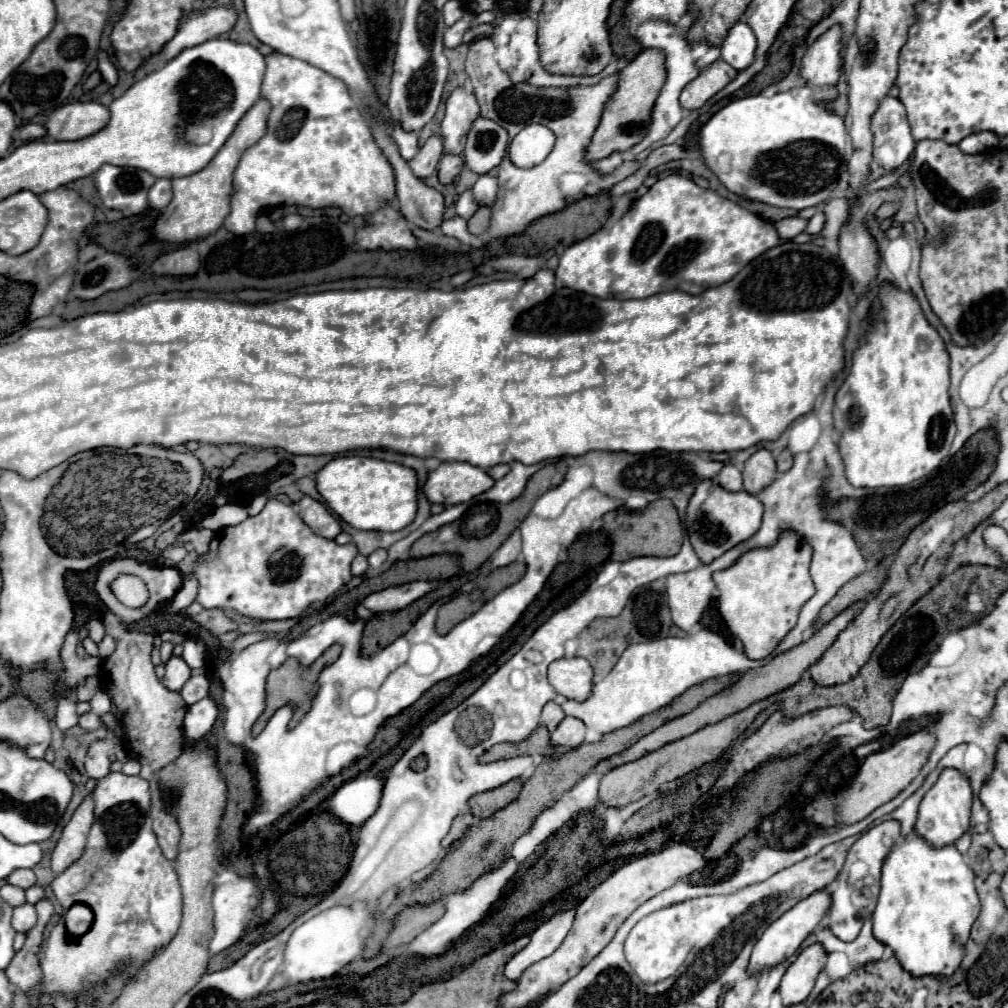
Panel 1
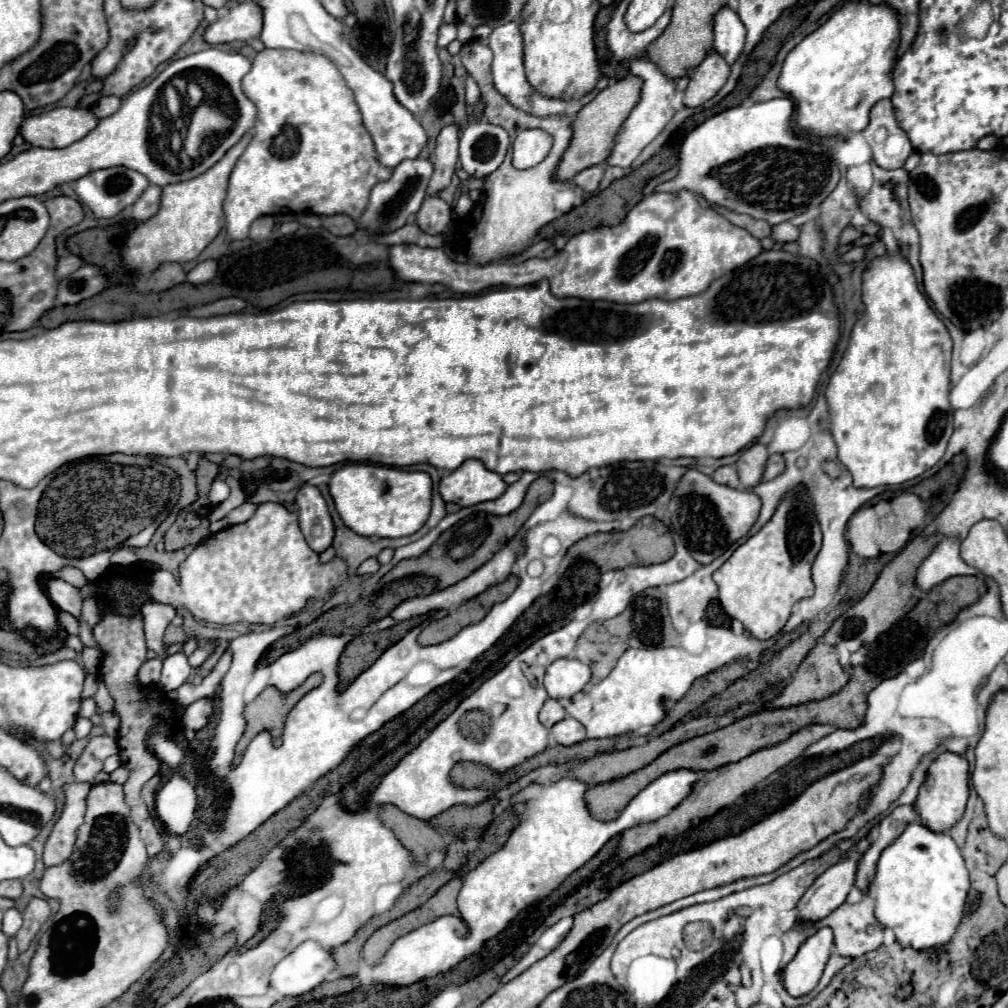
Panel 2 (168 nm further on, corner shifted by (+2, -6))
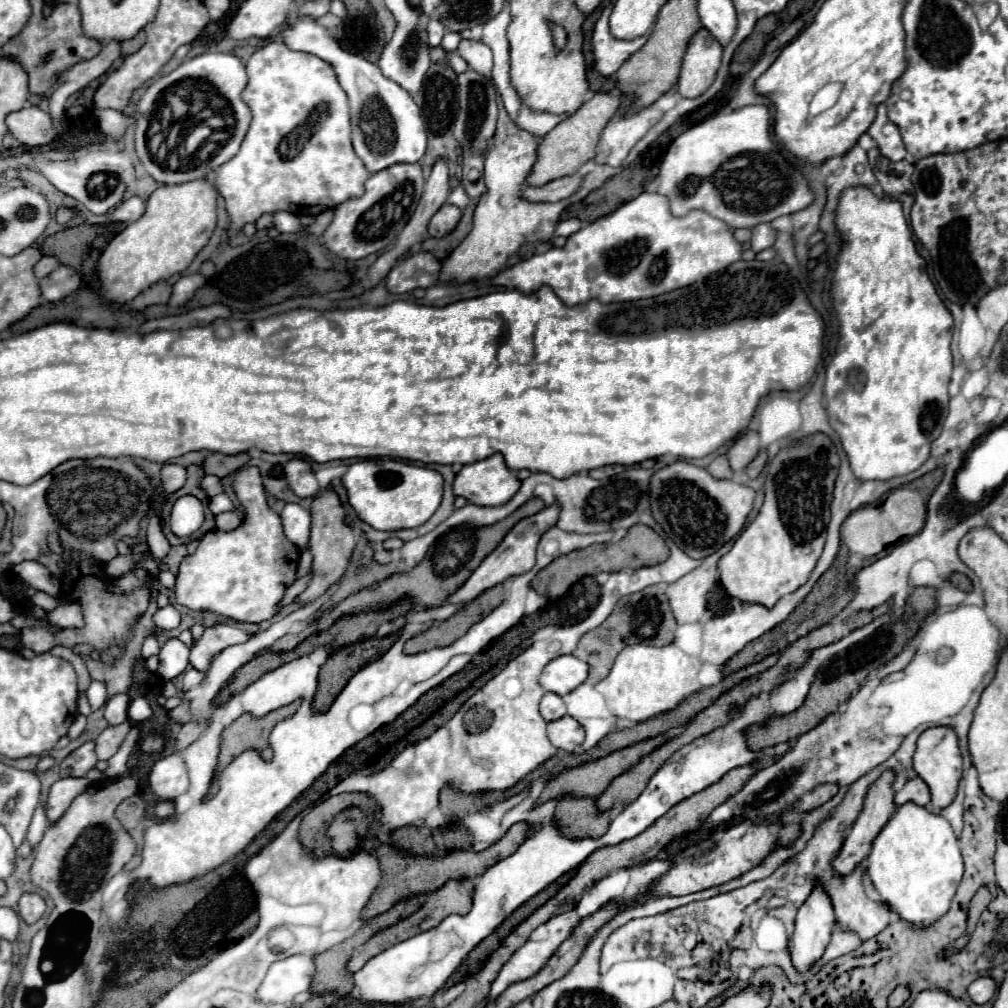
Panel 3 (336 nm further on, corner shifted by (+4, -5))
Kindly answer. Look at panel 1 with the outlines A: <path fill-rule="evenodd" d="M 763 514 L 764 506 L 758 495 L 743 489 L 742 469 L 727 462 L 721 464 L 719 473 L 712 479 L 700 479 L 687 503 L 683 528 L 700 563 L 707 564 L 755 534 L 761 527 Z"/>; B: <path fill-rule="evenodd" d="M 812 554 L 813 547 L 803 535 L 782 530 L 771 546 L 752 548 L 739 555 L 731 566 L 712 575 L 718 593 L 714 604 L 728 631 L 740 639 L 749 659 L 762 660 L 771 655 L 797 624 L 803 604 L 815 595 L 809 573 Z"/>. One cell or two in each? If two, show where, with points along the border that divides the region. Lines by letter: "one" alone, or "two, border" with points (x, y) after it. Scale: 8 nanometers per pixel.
A: two, border (712, 478), (726, 489), (742, 489)
B: one

